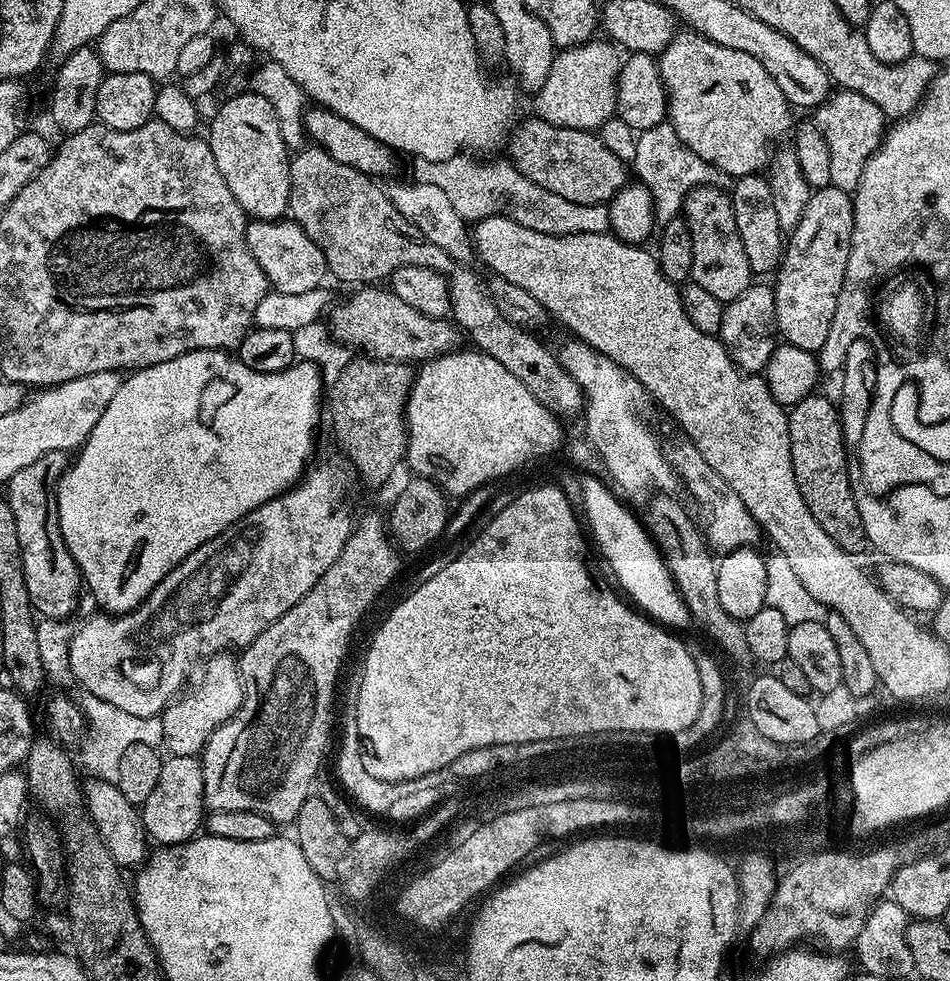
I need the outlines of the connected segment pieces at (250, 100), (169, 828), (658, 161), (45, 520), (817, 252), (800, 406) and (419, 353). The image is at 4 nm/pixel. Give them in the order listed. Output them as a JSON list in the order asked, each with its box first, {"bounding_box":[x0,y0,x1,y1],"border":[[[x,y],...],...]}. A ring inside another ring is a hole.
[{"bounding_box":[206,90,290,220],"border":[[[249,90],[232,96],[216,112],[206,139],[230,194],[252,220],[278,220],[288,212],[290,149],[284,144],[274,107]]]},{"bounding_box":[140,755,205,846],"border":[[[169,755],[150,798],[146,798],[140,808],[140,817],[149,841],[160,846],[184,844],[201,831],[205,815],[203,763],[196,756]]]},{"bounding_box":[632,120,720,226],"border":[[[665,120],[656,127],[647,128],[637,135],[635,141],[632,170],[635,177],[651,192],[657,225],[662,226],[681,215],[684,198],[692,187],[719,183],[720,173],[717,169],[685,146],[676,135],[676,128],[669,121]]]},{"bounding_box":[6,452,82,620],"border":[[[67,452],[42,454],[38,462],[30,462],[30,466],[18,470],[18,474],[10,477],[6,485],[6,499],[10,510],[14,510],[14,523],[18,526],[28,597],[33,609],[49,620],[68,620],[76,608],[80,588],[82,592],[80,568],[62,538],[56,509],[56,487],[69,467],[70,456]]]},{"bounding_box":[774,188,854,353],"border":[[[818,188],[804,204],[800,217],[796,220],[796,229],[787,237],[784,257],[774,273],[774,291],[776,294],[775,331],[782,337],[783,343],[798,346],[798,350],[819,353],[822,342],[826,342],[826,333],[830,330],[830,318],[834,318],[834,306],[838,290],[842,290],[842,278],[846,274],[846,258],[850,258],[850,238],[854,226],[852,213],[853,197],[841,188]]]},{"bounding_box":[788,394,866,554],"border":[[[819,394],[810,395],[802,402],[791,405],[788,429],[794,478],[798,482],[798,490],[802,490],[802,498],[810,514],[814,514],[818,526],[822,526],[822,530],[826,530],[826,534],[834,538],[839,548],[860,554],[866,548],[866,537],[852,493],[854,480],[853,477],[848,477],[849,449],[844,442],[837,405],[833,401],[831,404],[826,397]]]},{"bounding_box":[330,286,458,362],"border":[[[364,286],[353,292],[356,293],[345,304],[337,303],[331,309],[330,328],[345,345],[353,349],[361,348],[359,351],[365,357],[375,360],[427,362],[435,356],[444,356],[457,347],[458,328],[451,319],[439,320],[422,314],[414,310],[414,306],[402,302],[398,294],[384,286]]]}]

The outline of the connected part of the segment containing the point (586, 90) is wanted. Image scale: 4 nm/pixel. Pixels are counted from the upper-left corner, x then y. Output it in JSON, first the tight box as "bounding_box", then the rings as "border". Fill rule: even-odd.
{"bounding_box":[534,38,622,130],"border":[[[593,38],[586,44],[577,44],[575,48],[555,53],[546,80],[534,94],[535,115],[554,126],[589,130],[599,130],[614,116],[616,79],[620,76],[622,60],[621,57],[616,57],[617,49],[611,43],[601,40]]]}

